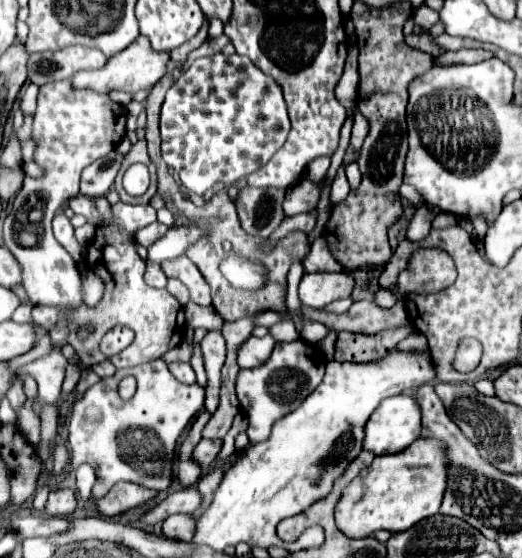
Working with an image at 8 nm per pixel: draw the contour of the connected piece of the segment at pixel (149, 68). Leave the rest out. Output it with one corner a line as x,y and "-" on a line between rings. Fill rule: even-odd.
139,36
135,42
131,42
131,46
127,46
127,50
121,50
119,54
115,54
113,58
107,60
107,64
95,72
79,72
73,76
73,86
79,88
89,88
95,92
111,92
111,90
123,90
129,94
135,94
139,90
151,90
155,86
155,82
165,76
167,72
167,62
169,62
169,52
157,52
151,48
149,38

